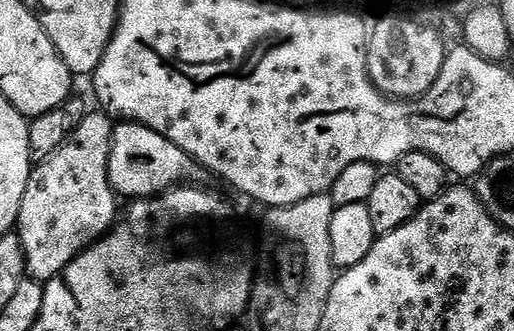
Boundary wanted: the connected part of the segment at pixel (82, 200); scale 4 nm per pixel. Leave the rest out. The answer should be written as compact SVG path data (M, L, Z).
M89 111L81 119L81 123L77 123L77 127L64 145L57 147L53 155L49 155L32 168L29 183L25 187L25 195L21 199L17 222L28 278L44 283L51 281L63 272L63 268L78 253L106 237L115 228L121 213L121 205L119 209L117 194L107 178L107 160L111 154L111 137L114 133L115 125L112 118L102 111Z

